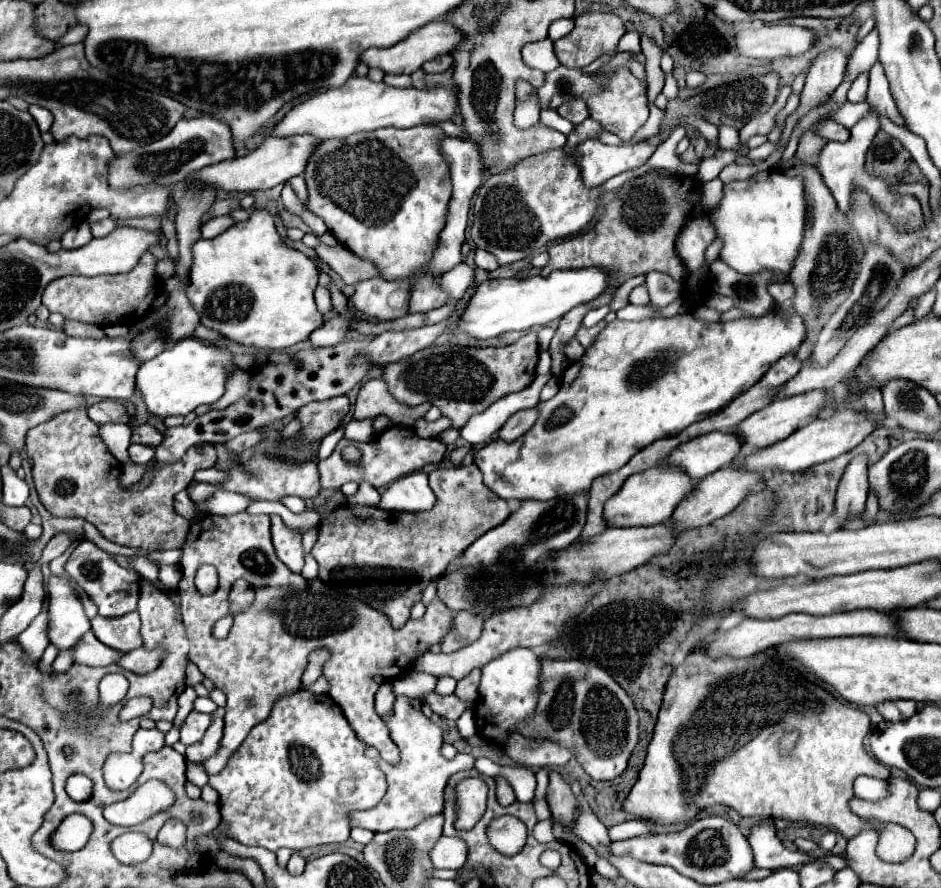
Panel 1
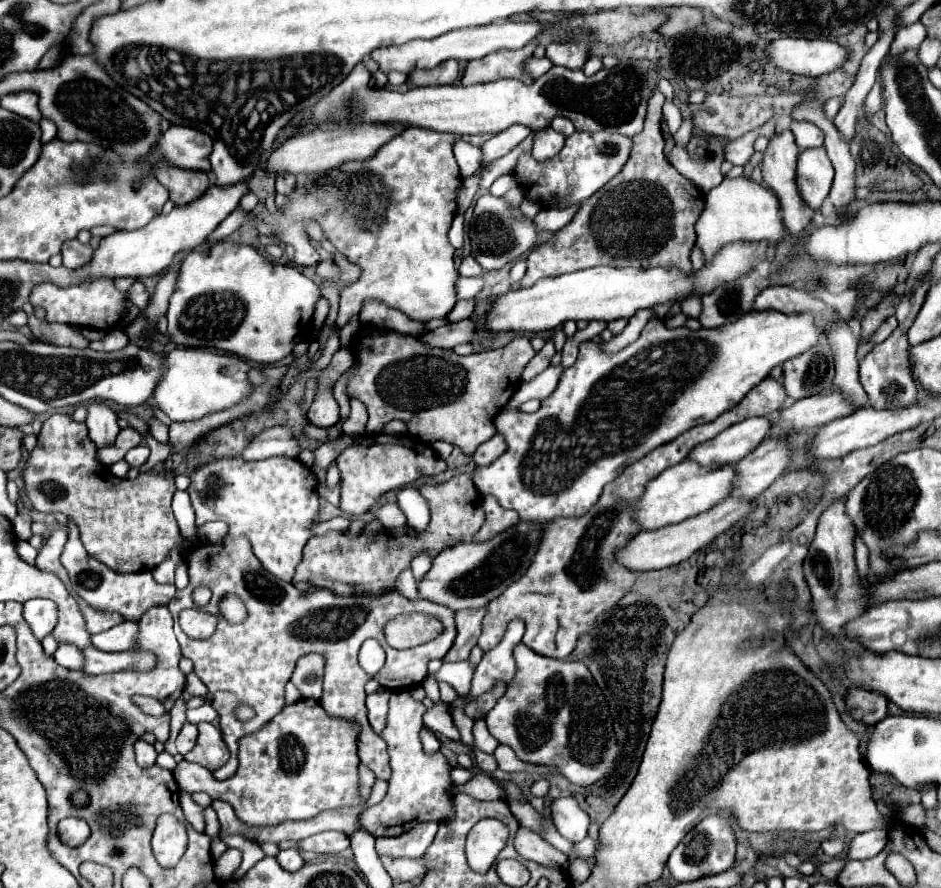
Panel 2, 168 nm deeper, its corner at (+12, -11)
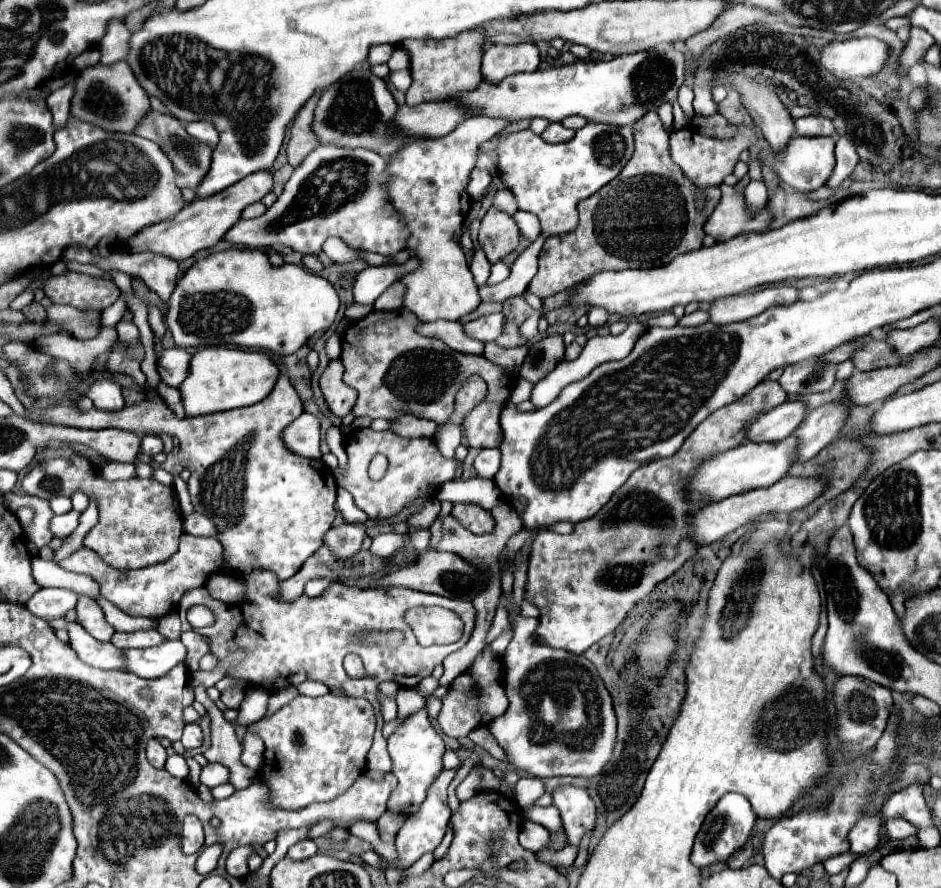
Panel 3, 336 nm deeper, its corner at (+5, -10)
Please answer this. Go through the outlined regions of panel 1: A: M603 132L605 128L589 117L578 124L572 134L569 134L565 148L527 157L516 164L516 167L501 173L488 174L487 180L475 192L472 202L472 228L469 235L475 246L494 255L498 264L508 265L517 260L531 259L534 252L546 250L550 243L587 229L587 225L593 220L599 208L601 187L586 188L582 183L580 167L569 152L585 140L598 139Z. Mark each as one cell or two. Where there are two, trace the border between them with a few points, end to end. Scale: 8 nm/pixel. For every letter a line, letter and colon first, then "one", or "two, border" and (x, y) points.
A: one

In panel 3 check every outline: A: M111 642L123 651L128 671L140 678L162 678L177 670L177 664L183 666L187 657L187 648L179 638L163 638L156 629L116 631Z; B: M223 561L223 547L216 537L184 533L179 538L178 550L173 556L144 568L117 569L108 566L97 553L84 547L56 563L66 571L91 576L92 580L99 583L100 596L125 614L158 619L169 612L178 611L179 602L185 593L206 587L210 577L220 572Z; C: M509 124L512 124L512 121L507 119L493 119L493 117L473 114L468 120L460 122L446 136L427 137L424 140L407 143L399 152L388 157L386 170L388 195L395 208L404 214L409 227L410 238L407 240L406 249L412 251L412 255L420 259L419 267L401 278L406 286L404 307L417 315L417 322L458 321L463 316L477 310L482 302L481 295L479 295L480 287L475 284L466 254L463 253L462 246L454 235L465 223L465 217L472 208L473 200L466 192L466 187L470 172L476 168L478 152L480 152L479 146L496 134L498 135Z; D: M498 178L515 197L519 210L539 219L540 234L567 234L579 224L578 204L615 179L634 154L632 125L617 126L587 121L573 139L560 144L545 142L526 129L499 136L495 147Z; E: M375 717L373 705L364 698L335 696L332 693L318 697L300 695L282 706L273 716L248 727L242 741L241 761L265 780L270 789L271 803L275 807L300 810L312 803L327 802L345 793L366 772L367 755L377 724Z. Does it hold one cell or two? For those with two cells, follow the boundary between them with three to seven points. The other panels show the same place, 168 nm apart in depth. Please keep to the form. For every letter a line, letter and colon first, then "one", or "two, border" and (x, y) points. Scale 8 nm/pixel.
A: two, border (167, 638), (157, 645), (126, 648), (123, 651)
B: one
C: one
D: one
E: two, border (248, 731), (253, 732), (264, 745), (263, 760), (257, 773)

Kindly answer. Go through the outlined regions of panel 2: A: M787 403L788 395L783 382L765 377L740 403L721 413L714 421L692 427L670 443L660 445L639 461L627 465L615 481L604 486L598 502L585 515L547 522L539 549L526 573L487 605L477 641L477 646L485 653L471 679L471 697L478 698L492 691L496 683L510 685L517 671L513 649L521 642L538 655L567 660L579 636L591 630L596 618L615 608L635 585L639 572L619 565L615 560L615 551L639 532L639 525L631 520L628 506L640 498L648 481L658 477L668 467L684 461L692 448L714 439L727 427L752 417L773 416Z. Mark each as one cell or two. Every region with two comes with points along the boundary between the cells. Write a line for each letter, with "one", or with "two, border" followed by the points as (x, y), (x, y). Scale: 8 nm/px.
A: two, border (523, 641), (524, 625), (520, 620), (514, 619), (507, 625), (497, 644), (485, 651)

